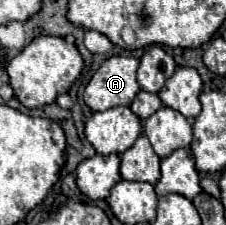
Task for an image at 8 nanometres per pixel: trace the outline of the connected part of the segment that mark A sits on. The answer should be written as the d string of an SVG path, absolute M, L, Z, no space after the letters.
M110 57L92 75L84 89L84 103L92 111L106 111L116 105L130 105L140 91L136 83L138 59L134 57Z

